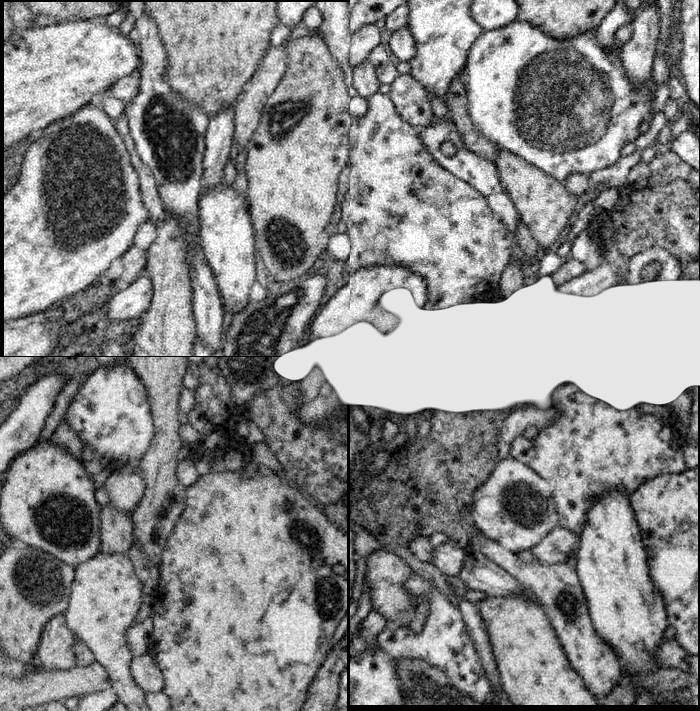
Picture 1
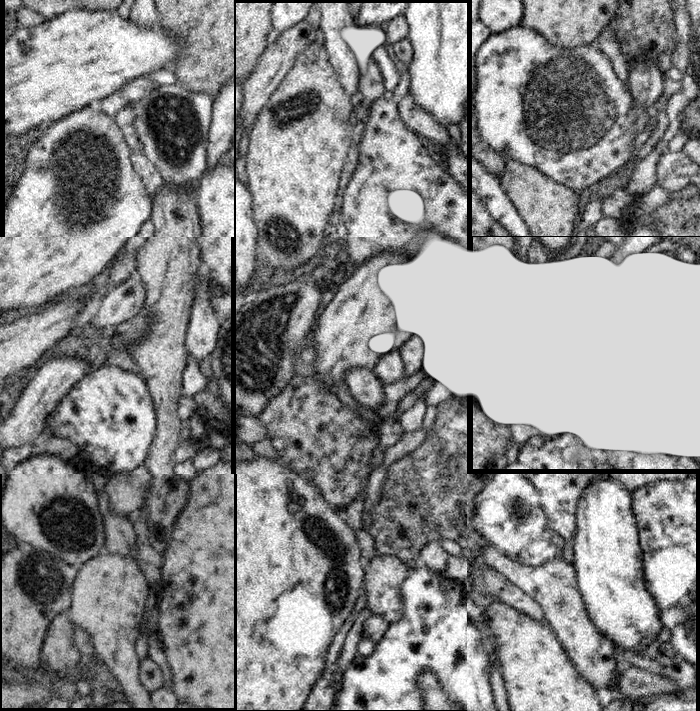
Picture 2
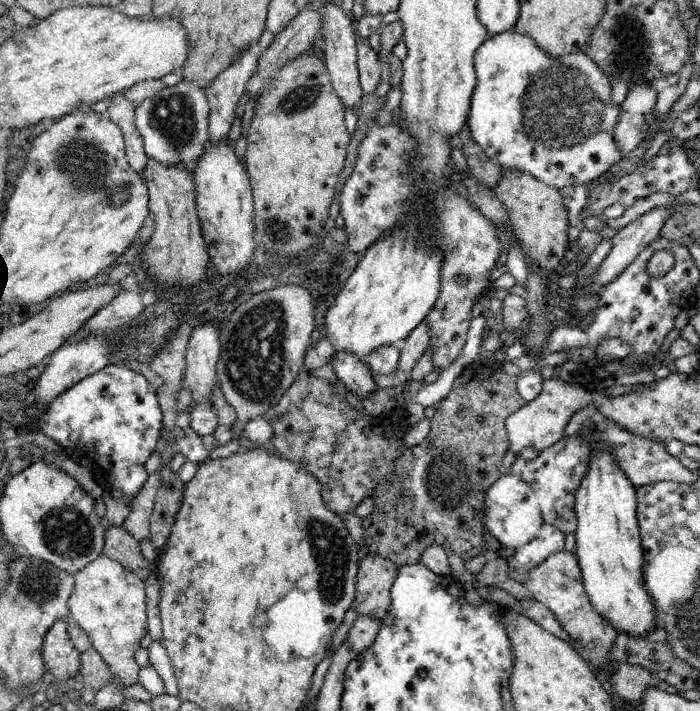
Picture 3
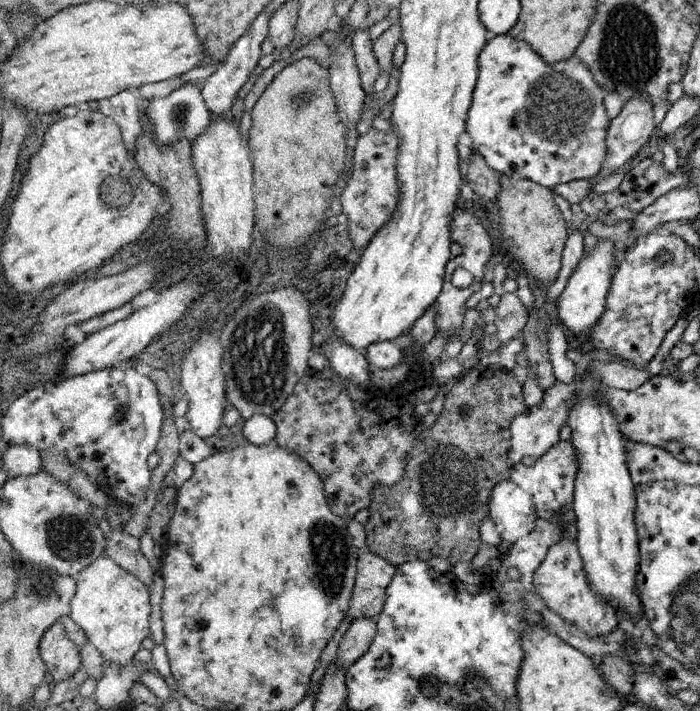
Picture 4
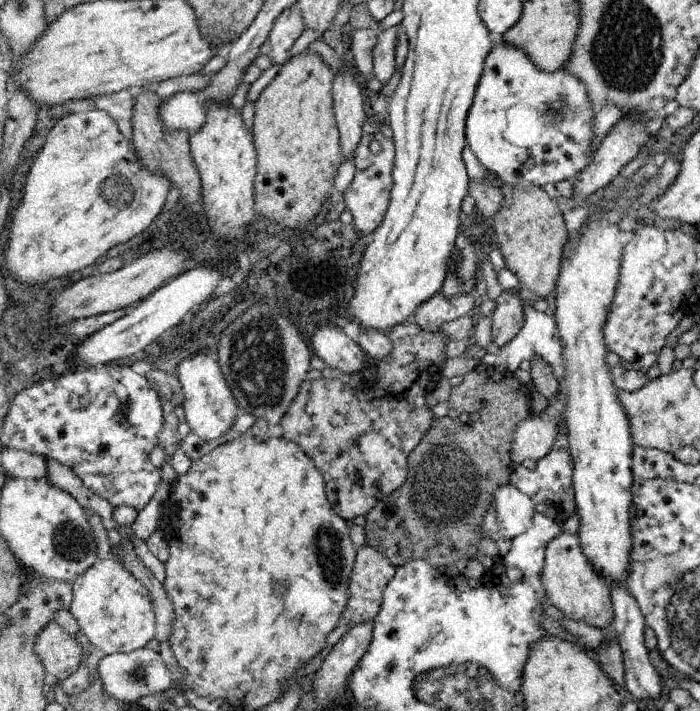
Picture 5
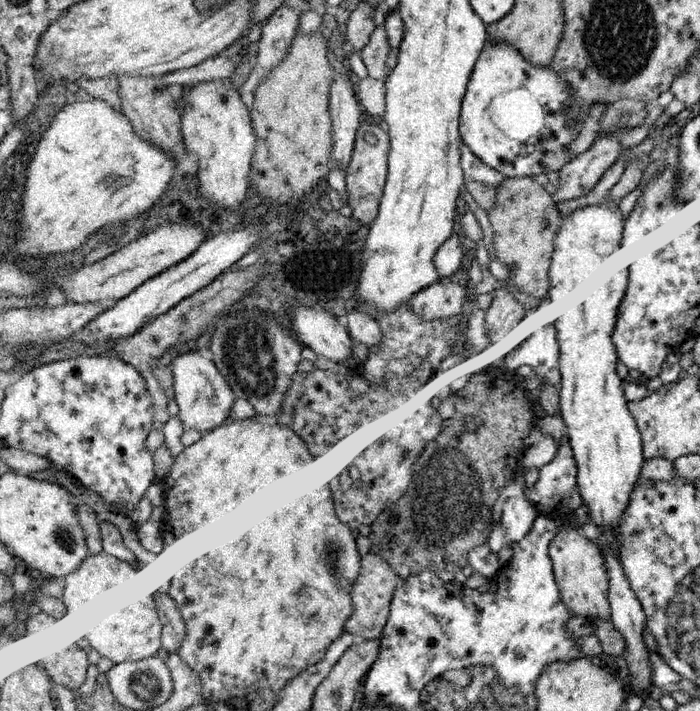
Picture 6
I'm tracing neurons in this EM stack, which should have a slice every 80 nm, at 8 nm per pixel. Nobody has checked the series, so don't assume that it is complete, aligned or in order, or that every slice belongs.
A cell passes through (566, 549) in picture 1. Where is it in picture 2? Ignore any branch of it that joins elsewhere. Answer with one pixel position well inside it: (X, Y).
(551, 545)

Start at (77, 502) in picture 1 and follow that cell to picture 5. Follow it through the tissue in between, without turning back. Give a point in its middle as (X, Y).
(49, 530)

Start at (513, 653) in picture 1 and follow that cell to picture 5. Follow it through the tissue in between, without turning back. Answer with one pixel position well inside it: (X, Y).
(568, 697)

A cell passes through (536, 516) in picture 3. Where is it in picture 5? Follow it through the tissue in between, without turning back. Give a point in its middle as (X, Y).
(516, 512)

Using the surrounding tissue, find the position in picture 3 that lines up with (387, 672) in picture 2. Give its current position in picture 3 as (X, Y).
(384, 674)

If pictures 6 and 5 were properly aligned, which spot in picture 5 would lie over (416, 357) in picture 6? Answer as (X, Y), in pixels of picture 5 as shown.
(419, 361)

